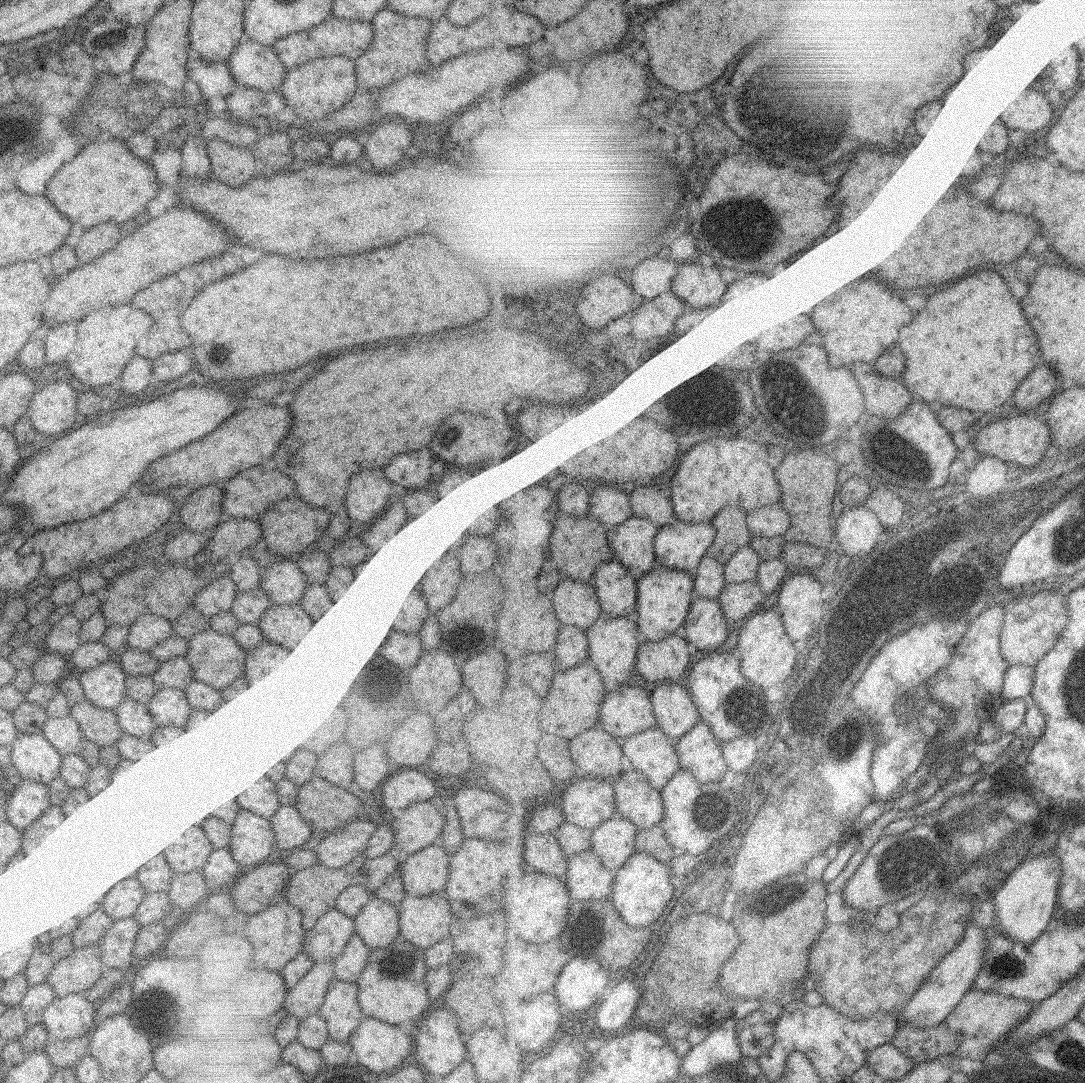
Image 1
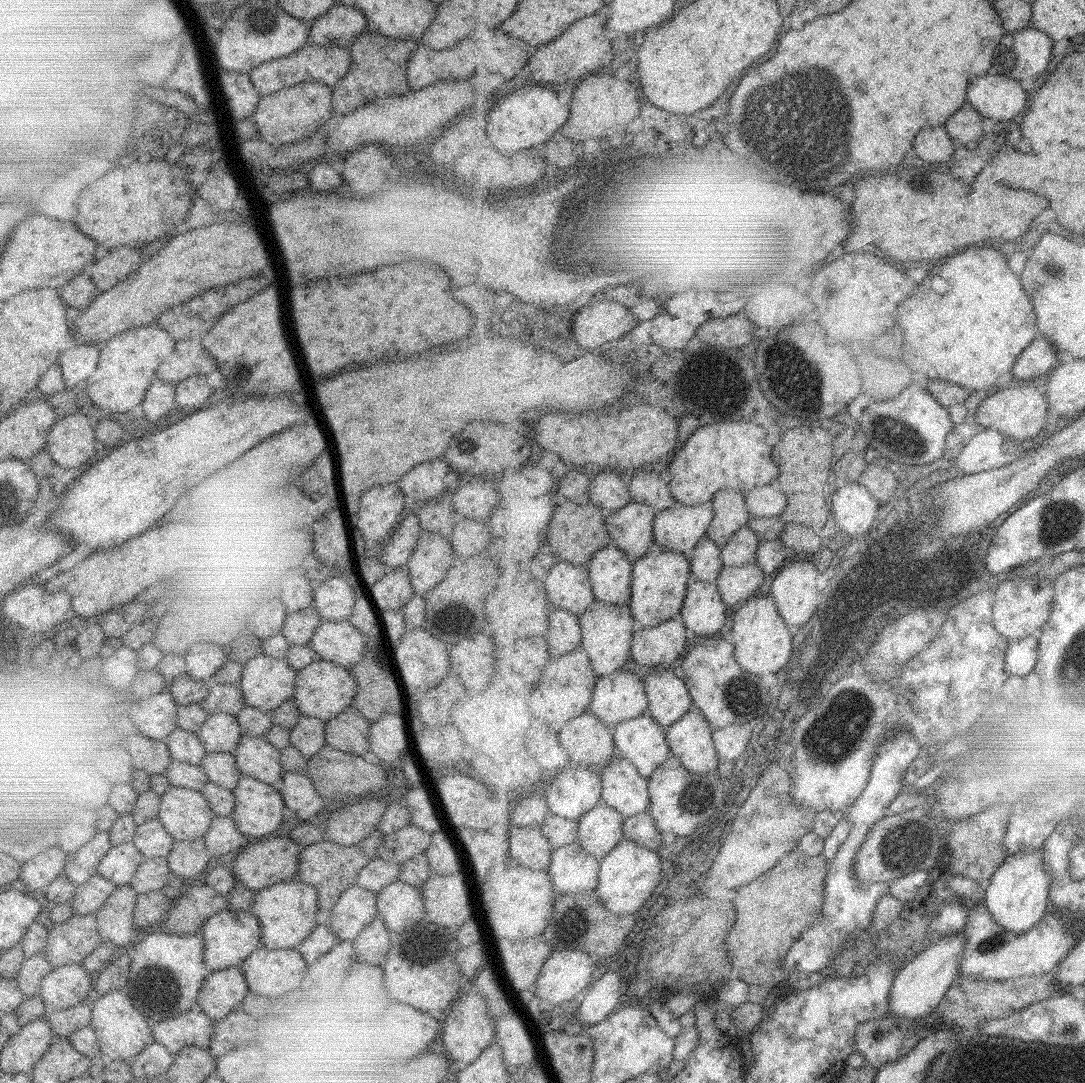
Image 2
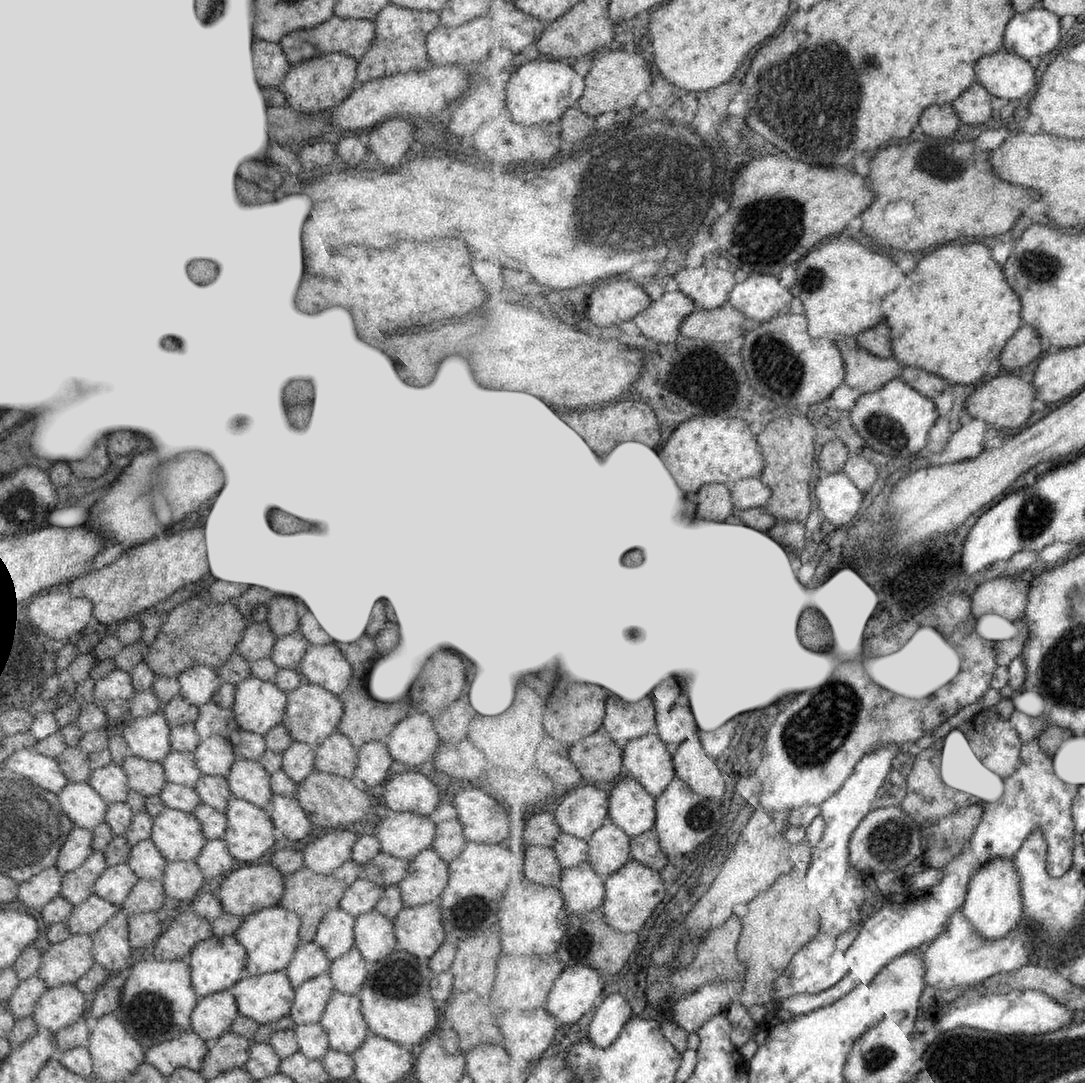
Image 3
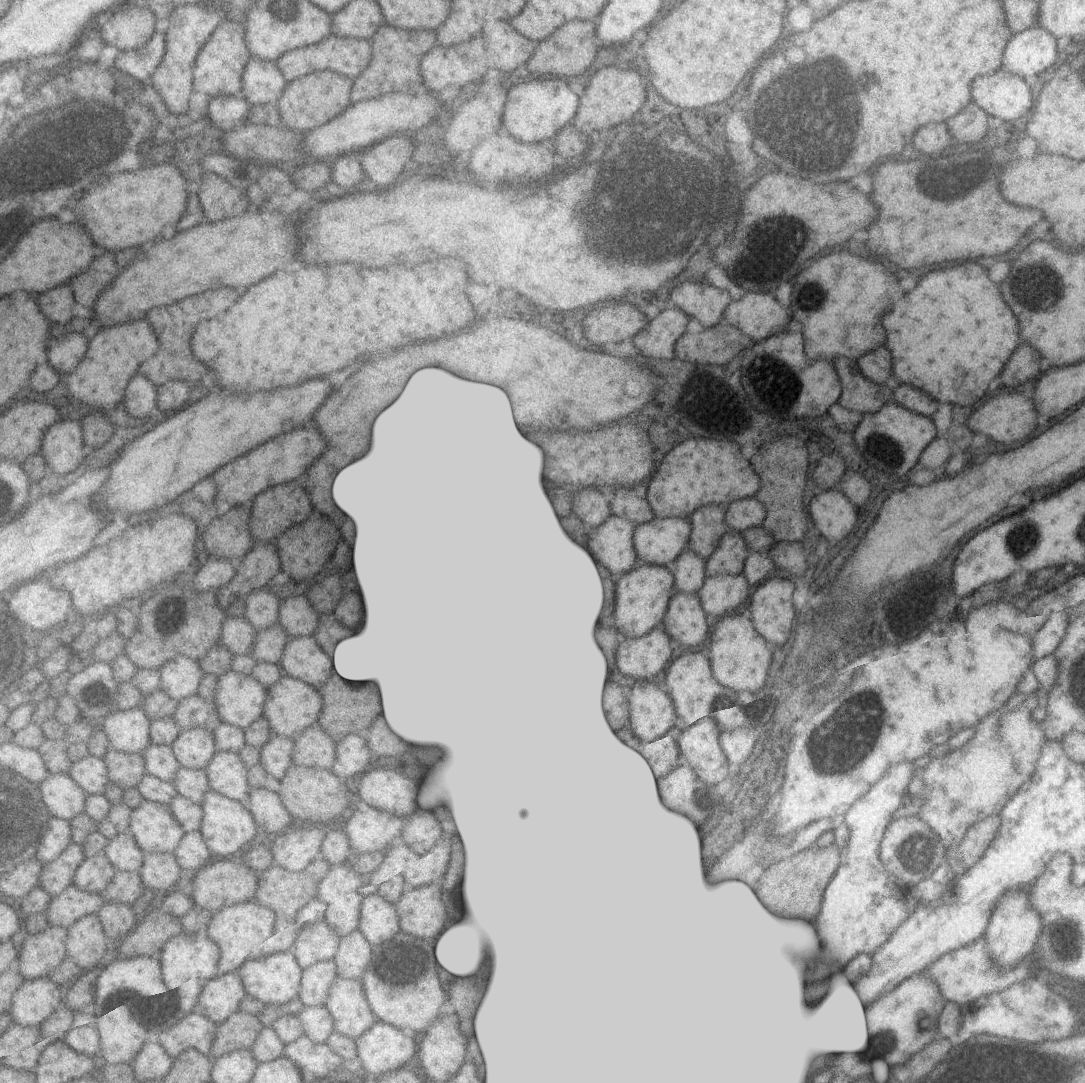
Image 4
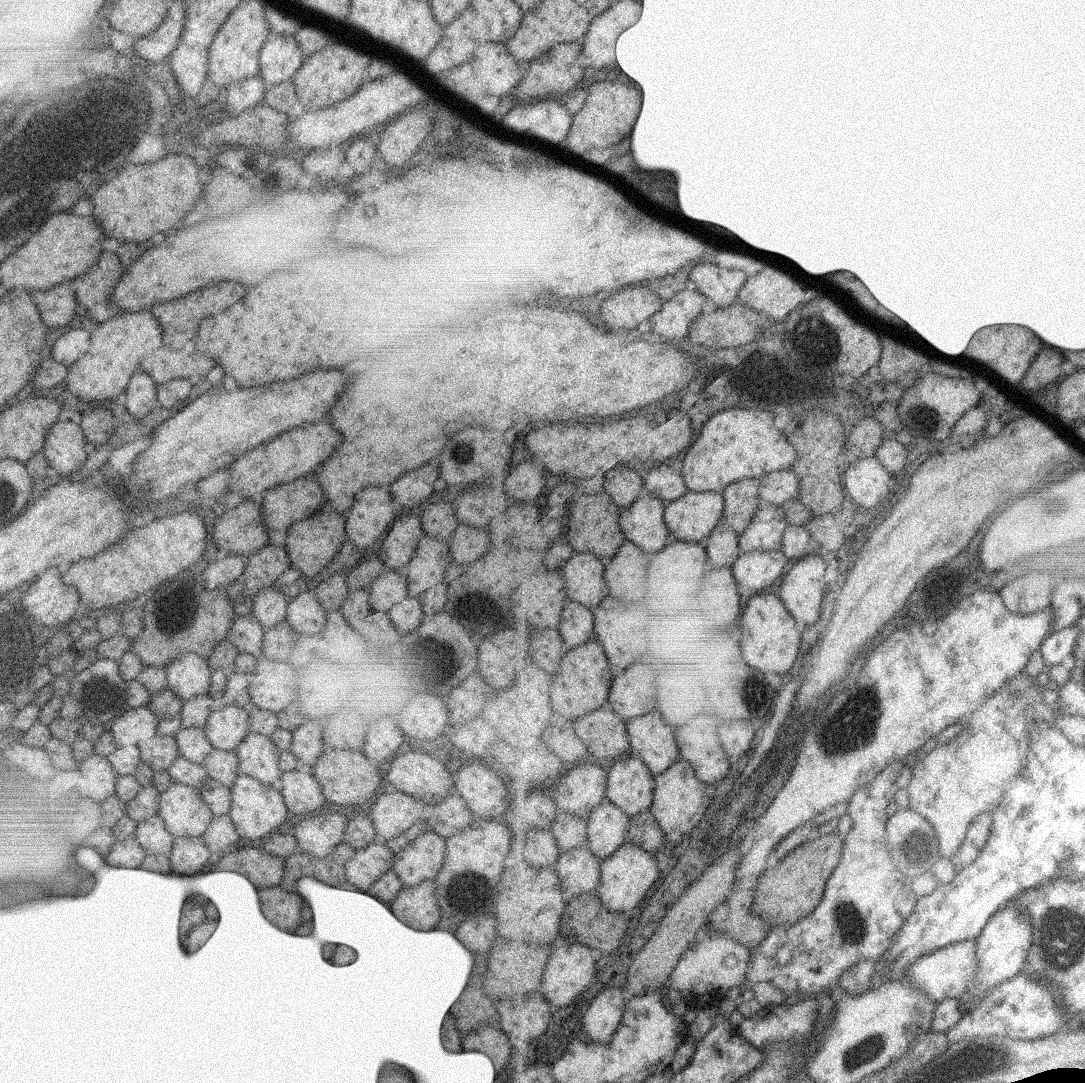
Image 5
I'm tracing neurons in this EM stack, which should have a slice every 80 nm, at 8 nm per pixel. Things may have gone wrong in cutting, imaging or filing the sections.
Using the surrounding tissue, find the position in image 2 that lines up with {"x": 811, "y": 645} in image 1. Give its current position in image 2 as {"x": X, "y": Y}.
{"x": 806, "y": 626}

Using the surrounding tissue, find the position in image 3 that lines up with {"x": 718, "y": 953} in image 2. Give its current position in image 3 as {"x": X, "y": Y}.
{"x": 721, "y": 970}

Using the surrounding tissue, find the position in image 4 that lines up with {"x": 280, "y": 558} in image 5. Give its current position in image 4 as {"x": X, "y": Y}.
{"x": 275, "y": 560}

